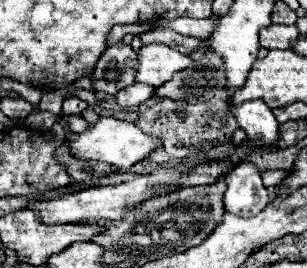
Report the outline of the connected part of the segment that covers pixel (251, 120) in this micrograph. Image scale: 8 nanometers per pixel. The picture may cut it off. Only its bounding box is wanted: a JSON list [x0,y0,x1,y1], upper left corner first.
[230,101,280,147]

